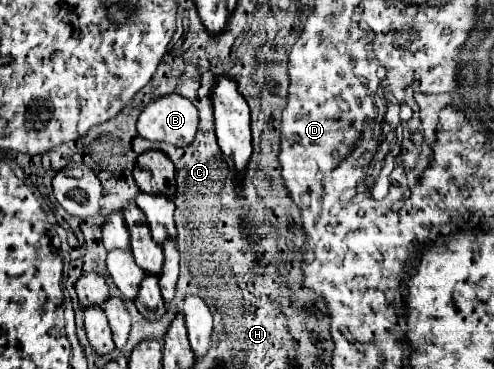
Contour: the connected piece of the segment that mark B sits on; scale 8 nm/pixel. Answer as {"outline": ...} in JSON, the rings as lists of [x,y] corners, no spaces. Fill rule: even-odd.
{"outline":[[[180,94],[152,100],[138,116],[138,132],[152,142],[188,146],[198,130],[198,110]]]}

